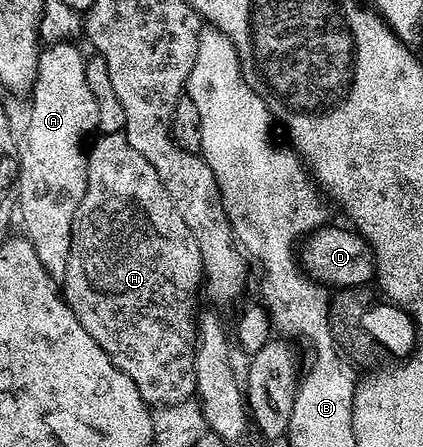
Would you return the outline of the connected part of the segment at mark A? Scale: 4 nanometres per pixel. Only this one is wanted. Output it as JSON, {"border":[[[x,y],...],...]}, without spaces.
{"border":[[[59,41],[56,45],[41,48],[36,68],[36,81],[32,85],[30,94],[32,106],[28,109],[28,122],[24,125],[24,134],[19,134],[18,137],[20,159],[18,221],[24,224],[23,236],[34,247],[34,255],[38,255],[38,263],[42,263],[42,267],[53,279],[63,278],[66,271],[66,259],[70,257],[74,215],[78,203],[82,203],[82,195],[86,195],[89,155],[86,146],[97,132],[98,123],[98,103],[94,103],[94,94],[90,92],[90,87],[86,83],[84,66],[86,57],[74,46],[75,44],[67,41]]]}

